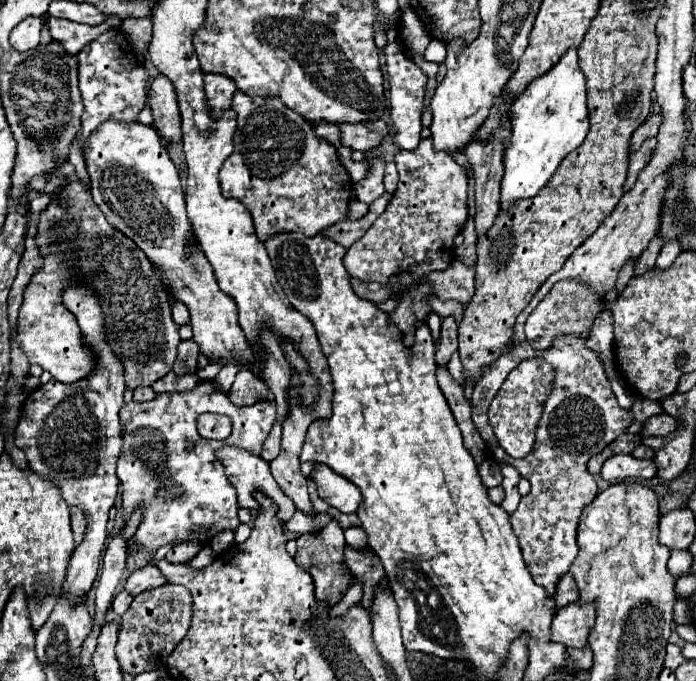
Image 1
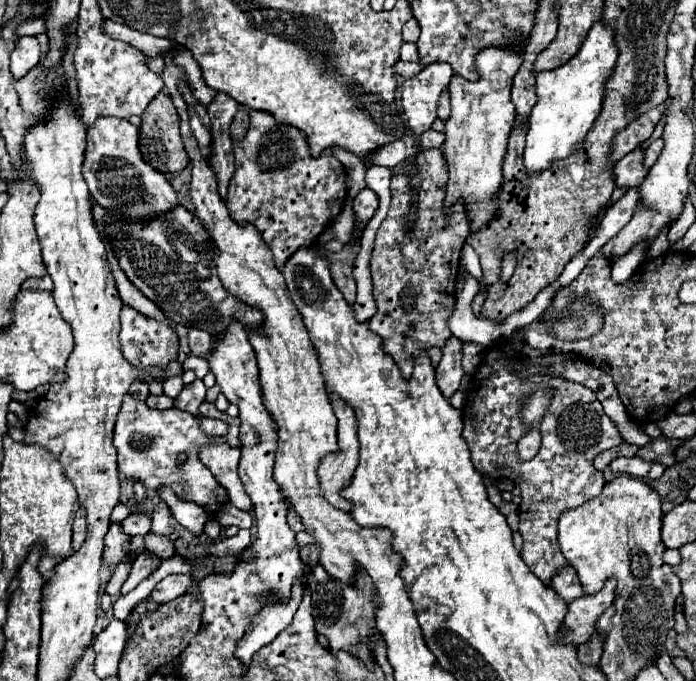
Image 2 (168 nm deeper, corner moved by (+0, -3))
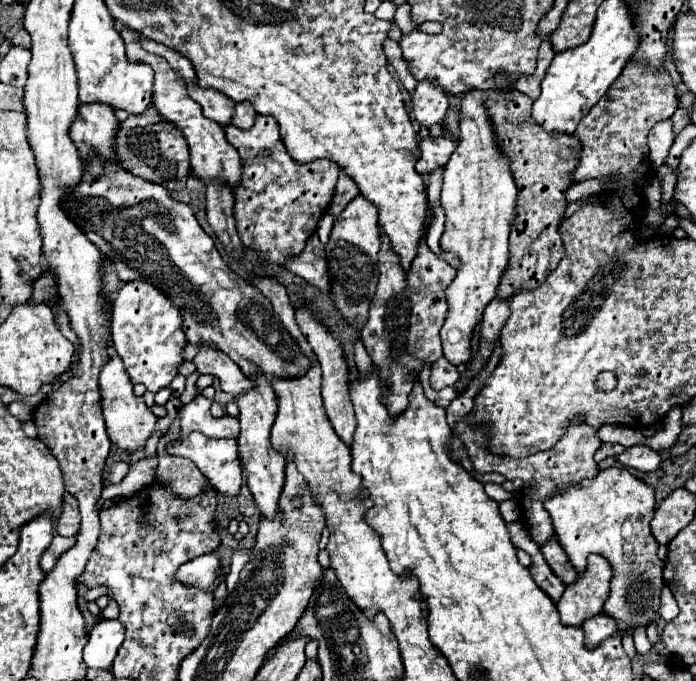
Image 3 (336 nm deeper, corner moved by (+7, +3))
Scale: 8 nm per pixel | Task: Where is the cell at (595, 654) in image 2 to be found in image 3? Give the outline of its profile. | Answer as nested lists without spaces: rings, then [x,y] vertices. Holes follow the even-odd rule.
[[[599,613],[599,615],[595,615],[595,617],[591,617],[591,619],[587,619],[583,623],[583,631],[585,631],[585,647],[591,651],[603,639],[615,635],[617,633],[617,625],[605,613]]]

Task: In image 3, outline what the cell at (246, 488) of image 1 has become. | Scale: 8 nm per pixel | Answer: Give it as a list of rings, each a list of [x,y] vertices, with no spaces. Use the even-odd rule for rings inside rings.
[[[191,433],[177,445],[169,445],[167,451],[191,459],[221,495],[239,493],[243,477],[235,439],[207,439],[203,433]]]

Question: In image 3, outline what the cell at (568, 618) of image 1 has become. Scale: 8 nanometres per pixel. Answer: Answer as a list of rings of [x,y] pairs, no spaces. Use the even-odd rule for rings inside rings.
[[[601,555],[589,557],[587,571],[573,585],[565,587],[565,593],[557,601],[557,611],[565,625],[581,627],[585,619],[601,613],[603,603],[609,595],[611,579],[609,561]]]

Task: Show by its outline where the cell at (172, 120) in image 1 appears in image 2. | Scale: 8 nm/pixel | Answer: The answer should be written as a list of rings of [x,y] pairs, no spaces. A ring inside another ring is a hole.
[[[166,93],[156,95],[154,101],[148,105],[148,109],[140,115],[140,119],[142,119],[142,125],[140,125],[138,147],[142,151],[144,161],[148,161],[148,165],[152,165],[156,171],[176,177],[188,165],[190,159],[184,151],[184,143],[180,135],[180,119],[178,119],[172,99]]]

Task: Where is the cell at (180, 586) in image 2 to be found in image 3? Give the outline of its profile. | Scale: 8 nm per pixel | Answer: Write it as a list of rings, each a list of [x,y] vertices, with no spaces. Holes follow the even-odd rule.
[[[205,553],[201,557],[195,557],[187,563],[183,563],[175,571],[175,579],[183,585],[191,585],[197,589],[209,589],[215,583],[215,577],[219,575],[219,557],[215,553]]]

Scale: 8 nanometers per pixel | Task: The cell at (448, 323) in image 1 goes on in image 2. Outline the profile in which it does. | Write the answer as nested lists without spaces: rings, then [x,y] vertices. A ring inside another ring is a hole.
[[[450,337],[446,347],[442,349],[442,353],[444,353],[442,361],[436,367],[436,383],[438,383],[438,389],[442,391],[442,395],[446,399],[450,399],[458,391],[460,381],[464,377],[464,369],[460,367],[460,359],[462,359],[460,339]]]

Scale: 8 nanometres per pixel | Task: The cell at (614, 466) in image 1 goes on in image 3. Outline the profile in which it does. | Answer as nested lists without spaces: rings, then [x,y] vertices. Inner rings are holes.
[[[635,445],[635,447],[629,447],[625,449],[621,455],[615,457],[621,465],[625,467],[633,467],[633,469],[639,469],[639,471],[655,471],[661,463],[661,457],[657,451],[653,451],[651,447],[647,445]]]

